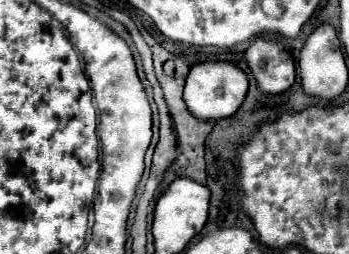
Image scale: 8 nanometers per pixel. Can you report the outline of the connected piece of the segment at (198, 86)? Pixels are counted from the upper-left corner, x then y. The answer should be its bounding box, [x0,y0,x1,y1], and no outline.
[185,62,247,120]

